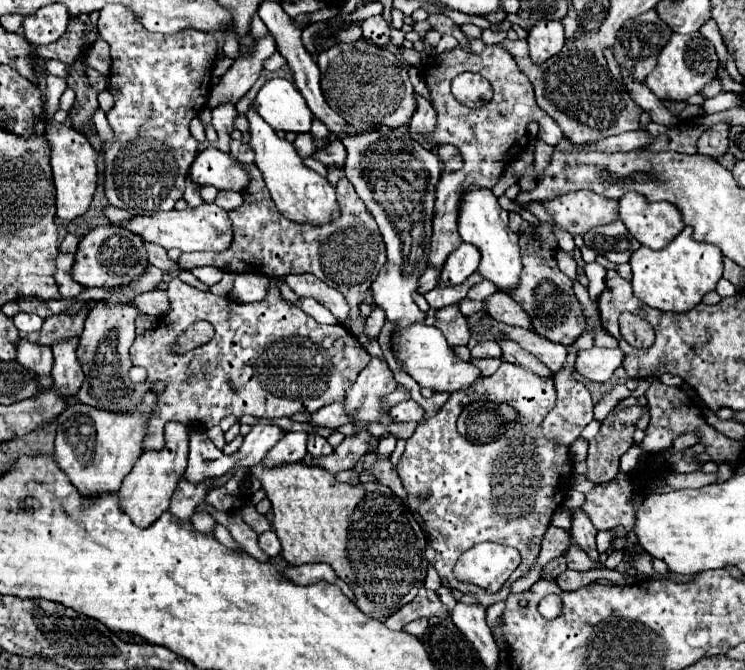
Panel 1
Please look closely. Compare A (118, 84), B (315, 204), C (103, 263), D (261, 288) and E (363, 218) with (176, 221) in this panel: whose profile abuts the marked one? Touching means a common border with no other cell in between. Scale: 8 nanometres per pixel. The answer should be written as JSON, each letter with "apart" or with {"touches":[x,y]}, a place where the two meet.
{"A":{"touches":[153,213]},"B":"apart","C":{"touches":[132,233]},"D":"apart","E":{"touches":[223,249]}}

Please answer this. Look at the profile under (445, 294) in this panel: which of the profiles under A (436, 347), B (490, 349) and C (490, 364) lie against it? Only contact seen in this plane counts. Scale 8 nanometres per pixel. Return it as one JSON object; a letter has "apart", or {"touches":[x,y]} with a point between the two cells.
{"A":"apart","B":"apart","C":"apart"}

